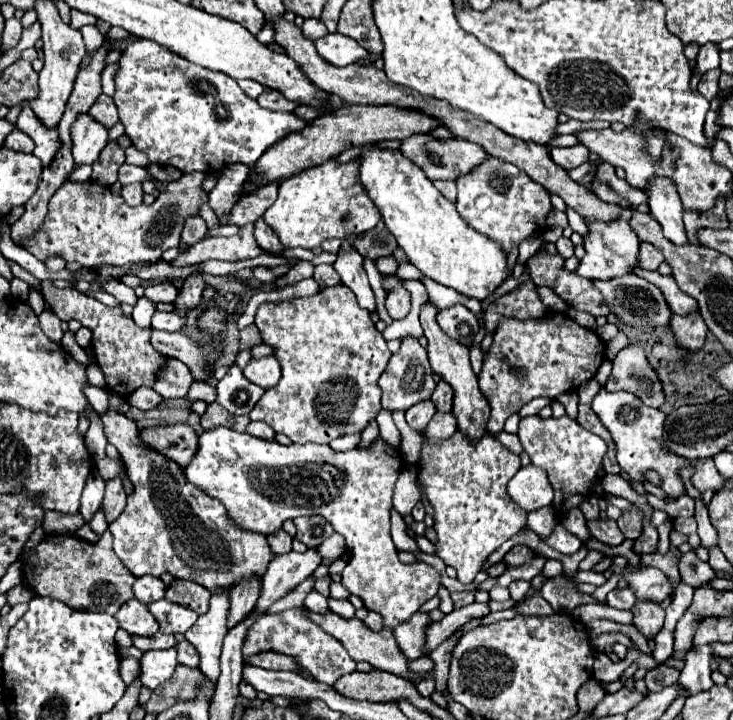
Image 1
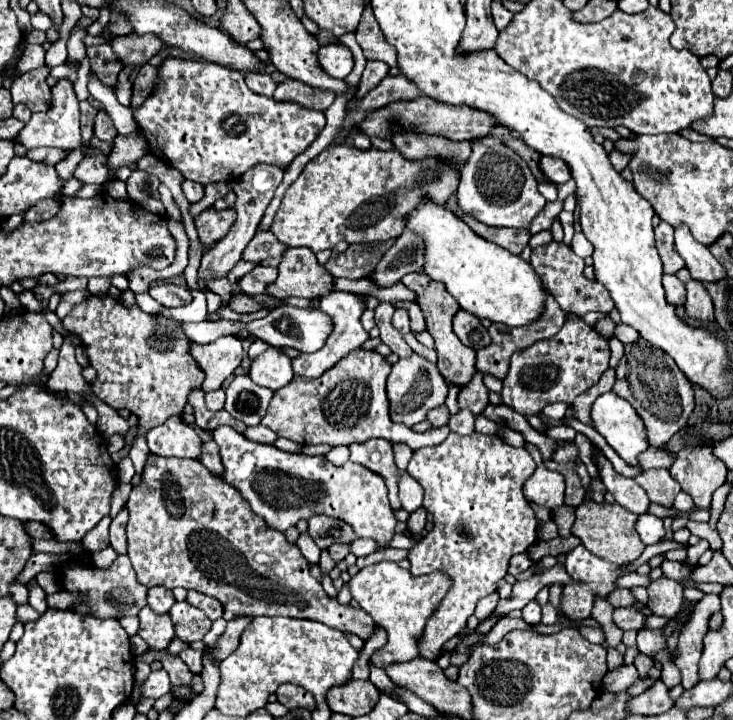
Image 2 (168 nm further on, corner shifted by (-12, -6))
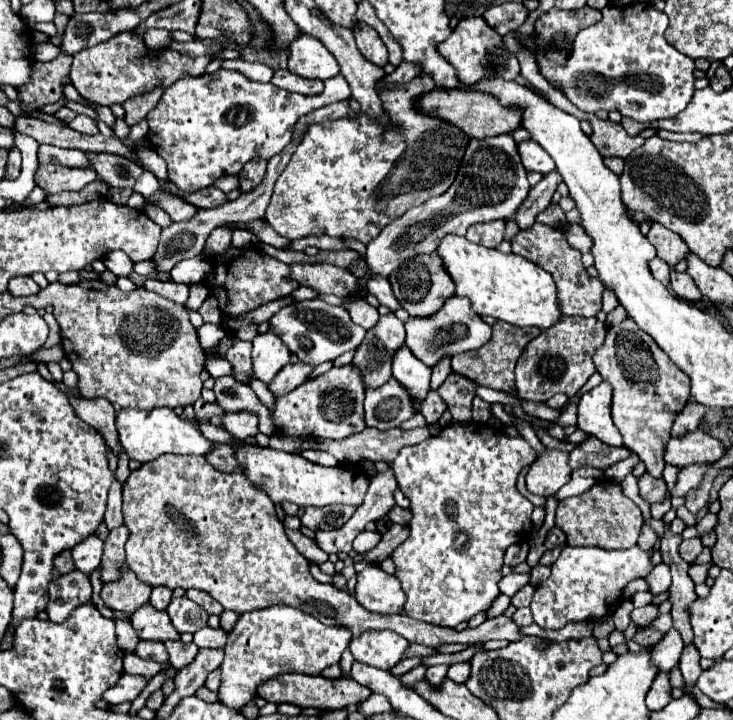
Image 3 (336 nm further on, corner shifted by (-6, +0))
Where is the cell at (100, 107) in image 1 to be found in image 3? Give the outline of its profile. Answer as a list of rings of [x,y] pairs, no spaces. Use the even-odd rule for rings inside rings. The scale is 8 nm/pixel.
[[[78,114],[72,122],[70,122],[70,128],[76,130],[76,132],[82,132],[82,134],[98,134],[98,120],[86,116],[86,114]]]

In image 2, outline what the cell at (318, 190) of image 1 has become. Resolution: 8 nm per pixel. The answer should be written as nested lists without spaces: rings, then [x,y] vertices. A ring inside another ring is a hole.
[[[350,142],[330,144],[314,160],[310,160],[302,174],[290,184],[274,216],[270,232],[274,230],[274,236],[286,246],[306,246],[312,252],[334,248],[342,240],[348,244],[384,242],[402,234],[404,222],[408,214],[420,204],[420,198],[432,198],[436,204],[446,204],[456,192],[458,180],[458,166],[436,156],[428,156],[424,160],[406,160],[398,150],[378,150],[374,146],[368,150],[358,150]]]

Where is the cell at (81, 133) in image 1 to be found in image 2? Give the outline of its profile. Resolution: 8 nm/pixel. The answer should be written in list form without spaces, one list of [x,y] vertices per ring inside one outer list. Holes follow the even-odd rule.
[[[92,152],[92,156],[84,158],[76,166],[74,178],[78,178],[82,184],[106,184],[108,182],[108,170],[104,166],[106,156],[100,152]]]

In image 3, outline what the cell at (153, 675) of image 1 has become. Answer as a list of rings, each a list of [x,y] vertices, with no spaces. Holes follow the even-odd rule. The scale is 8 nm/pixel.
[[[122,674],[122,678],[104,692],[104,700],[110,704],[120,704],[120,702],[132,702],[148,684],[148,678],[138,676],[138,674]]]

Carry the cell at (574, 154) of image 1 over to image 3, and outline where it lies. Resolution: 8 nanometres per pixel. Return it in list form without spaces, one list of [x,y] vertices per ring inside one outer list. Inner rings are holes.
[[[526,140],[518,144],[518,152],[522,158],[522,164],[528,172],[540,172],[540,174],[548,174],[552,170],[556,170],[554,160],[550,158],[550,154],[544,152],[544,148],[540,144],[534,144],[534,140]]]

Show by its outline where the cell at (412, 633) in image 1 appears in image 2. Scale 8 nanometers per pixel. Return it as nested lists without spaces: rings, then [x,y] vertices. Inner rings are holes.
[[[450,432],[450,436],[442,444],[414,450],[414,456],[408,462],[408,474],[424,488],[422,506],[434,514],[434,528],[416,546],[408,550],[410,574],[424,576],[432,572],[444,572],[452,582],[440,608],[436,608],[426,622],[424,636],[418,644],[420,654],[424,658],[436,660],[442,644],[466,626],[466,620],[474,614],[476,602],[496,592],[498,582],[508,572],[508,560],[514,554],[526,552],[528,546],[536,542],[538,520],[522,494],[522,486],[534,470],[536,462],[524,448],[514,448],[506,444],[500,436],[488,436],[480,432],[468,436]]]

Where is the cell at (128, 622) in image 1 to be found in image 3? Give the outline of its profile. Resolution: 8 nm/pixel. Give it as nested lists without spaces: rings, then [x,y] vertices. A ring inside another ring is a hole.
[[[144,604],[132,614],[132,628],[140,640],[180,640],[180,634],[170,624],[170,618],[164,610],[156,610],[150,604]]]

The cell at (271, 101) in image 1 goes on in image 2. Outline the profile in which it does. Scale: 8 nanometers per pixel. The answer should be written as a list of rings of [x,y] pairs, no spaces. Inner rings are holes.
[[[288,78],[278,84],[274,98],[298,102],[298,104],[302,104],[306,108],[314,108],[314,110],[326,110],[334,102],[334,92],[312,88],[304,82],[296,82],[296,80]]]

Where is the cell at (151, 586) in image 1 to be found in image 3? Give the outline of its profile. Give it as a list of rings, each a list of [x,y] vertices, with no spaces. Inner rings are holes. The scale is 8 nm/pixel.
[[[156,586],[152,588],[152,596],[150,596],[150,604],[156,608],[156,610],[166,610],[166,606],[170,604],[172,600],[172,590],[166,588],[166,586]]]

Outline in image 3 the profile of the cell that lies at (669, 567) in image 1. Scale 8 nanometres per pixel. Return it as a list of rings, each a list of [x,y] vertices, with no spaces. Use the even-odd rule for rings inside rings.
[[[706,514],[706,516],[696,524],[698,538],[702,538],[702,536],[704,536],[706,532],[710,532],[714,526],[716,526],[716,514]]]

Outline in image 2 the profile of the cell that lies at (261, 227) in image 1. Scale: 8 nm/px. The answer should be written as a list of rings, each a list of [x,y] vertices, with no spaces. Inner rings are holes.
[[[288,248],[278,270],[276,282],[268,286],[268,294],[274,298],[324,298],[324,294],[334,292],[332,274],[308,248]]]

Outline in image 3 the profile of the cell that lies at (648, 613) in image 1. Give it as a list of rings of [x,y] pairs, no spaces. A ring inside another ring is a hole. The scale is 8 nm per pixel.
[[[664,562],[654,566],[652,572],[646,576],[646,582],[650,586],[650,594],[652,596],[668,592],[668,588],[670,588],[670,568]]]

